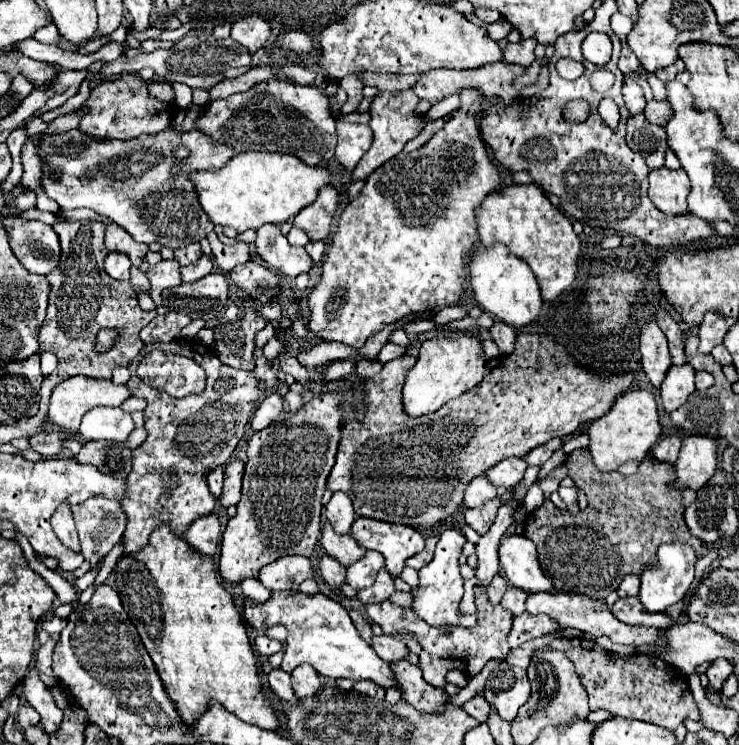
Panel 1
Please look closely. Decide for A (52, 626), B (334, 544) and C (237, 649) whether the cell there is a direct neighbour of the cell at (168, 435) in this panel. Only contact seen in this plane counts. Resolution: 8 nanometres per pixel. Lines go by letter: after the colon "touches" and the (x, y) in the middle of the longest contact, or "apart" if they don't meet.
A: apart
B: apart
C: touches (150, 535)

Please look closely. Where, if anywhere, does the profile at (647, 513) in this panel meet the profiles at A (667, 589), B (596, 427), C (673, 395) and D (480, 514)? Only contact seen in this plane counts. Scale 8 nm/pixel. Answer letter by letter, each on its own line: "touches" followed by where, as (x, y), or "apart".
A: touches (669, 542)
B: touches (591, 457)
C: apart
D: apart

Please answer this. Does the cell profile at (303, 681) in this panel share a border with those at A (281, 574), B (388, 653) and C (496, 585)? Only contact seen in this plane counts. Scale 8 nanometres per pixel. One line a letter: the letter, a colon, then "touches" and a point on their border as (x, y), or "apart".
A: apart
B: apart
C: apart

